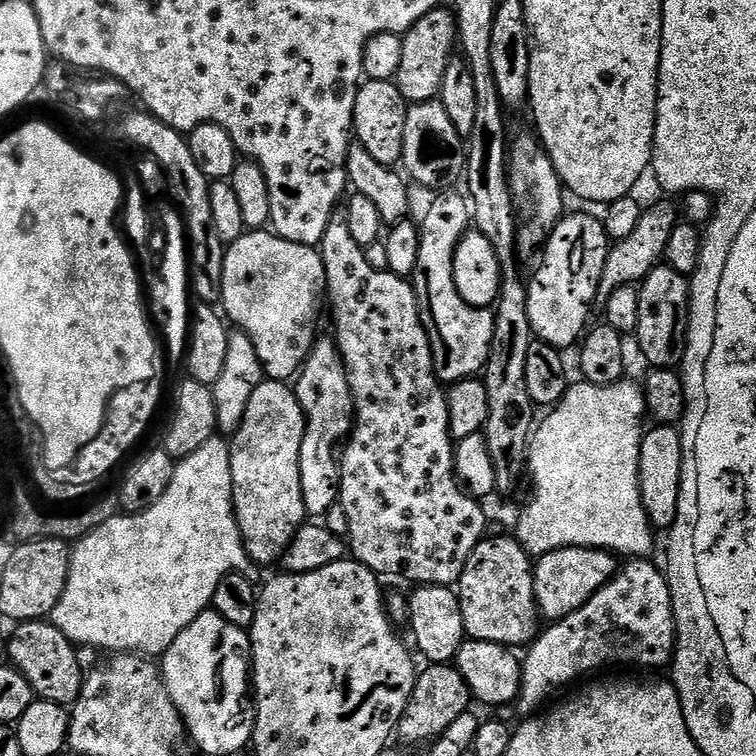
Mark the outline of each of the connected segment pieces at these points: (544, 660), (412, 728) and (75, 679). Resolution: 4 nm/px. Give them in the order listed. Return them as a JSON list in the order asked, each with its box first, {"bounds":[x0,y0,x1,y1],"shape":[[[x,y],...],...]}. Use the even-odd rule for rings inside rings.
[{"bounds":[518,558,676,718],"shape":[[[632,558],[628,564],[619,569],[586,606],[571,612],[566,618],[549,623],[527,645],[522,656],[522,682],[518,697],[518,712],[521,717],[528,718],[537,711],[536,708],[555,688],[584,676],[587,672],[596,672],[607,664],[629,664],[632,668],[664,668],[672,663],[672,655],[676,653],[676,623],[670,598],[670,586],[665,573],[652,565],[648,558]]]},{"bounds":[398,664,473,744],"shape":[[[428,664],[427,667],[417,675],[416,685],[410,694],[410,702],[406,702],[406,710],[400,719],[398,736],[401,736],[408,744],[424,744],[436,740],[443,732],[450,730],[450,726],[462,714],[469,711],[473,703],[472,691],[466,686],[466,678],[452,664]]]},{"bounds":[8,619,85,706],"shape":[[[47,619],[25,620],[15,625],[16,633],[8,644],[8,656],[11,667],[16,668],[30,682],[33,693],[39,699],[55,704],[71,706],[80,697],[84,685],[85,669],[80,669],[80,660],[76,657],[77,645],[67,640]]]}]

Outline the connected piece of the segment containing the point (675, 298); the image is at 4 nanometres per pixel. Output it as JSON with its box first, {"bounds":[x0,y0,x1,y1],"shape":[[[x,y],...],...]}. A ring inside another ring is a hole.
{"bounds":[634,266,689,369],"shape":[[[657,266],[652,273],[639,285],[638,288],[638,326],[634,333],[634,339],[640,343],[640,352],[652,363],[653,369],[675,369],[684,357],[684,339],[688,329],[688,289],[689,277],[683,276],[667,266]]]}

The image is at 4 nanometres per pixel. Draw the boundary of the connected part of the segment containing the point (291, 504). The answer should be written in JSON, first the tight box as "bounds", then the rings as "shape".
{"bounds":[231,378,306,565],"shape":[[[265,378],[246,406],[242,426],[231,437],[232,501],[253,565],[277,563],[306,522],[300,477],[305,419],[295,391],[283,380]]]}

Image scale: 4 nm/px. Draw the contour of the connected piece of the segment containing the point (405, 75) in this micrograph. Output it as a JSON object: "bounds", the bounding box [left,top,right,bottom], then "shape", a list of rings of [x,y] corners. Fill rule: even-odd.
{"bounds":[394,6,457,105],"shape":[[[444,6],[426,14],[426,18],[418,18],[418,22],[414,22],[412,29],[404,33],[402,63],[398,65],[398,74],[394,83],[409,105],[421,104],[439,97],[446,66],[454,58],[457,48],[456,17]]]}

